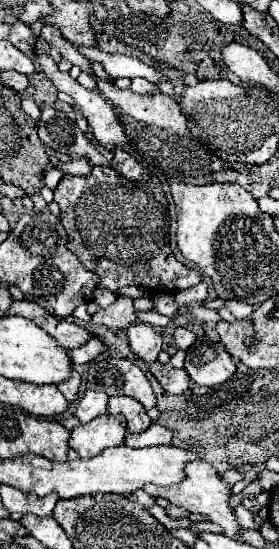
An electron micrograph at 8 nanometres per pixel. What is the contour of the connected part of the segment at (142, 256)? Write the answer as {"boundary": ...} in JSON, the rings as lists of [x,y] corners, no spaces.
{"boundary":[[[93,167],[89,177],[63,175],[55,189],[55,201],[61,207],[61,223],[67,231],[67,247],[73,251],[73,255],[77,255],[87,271],[99,277],[99,287],[115,293],[121,287],[137,285],[159,293],[171,293],[189,289],[201,281],[201,275],[177,261],[169,249],[169,211],[157,177],[151,177],[147,183],[137,183],[121,177],[113,167]]]}

